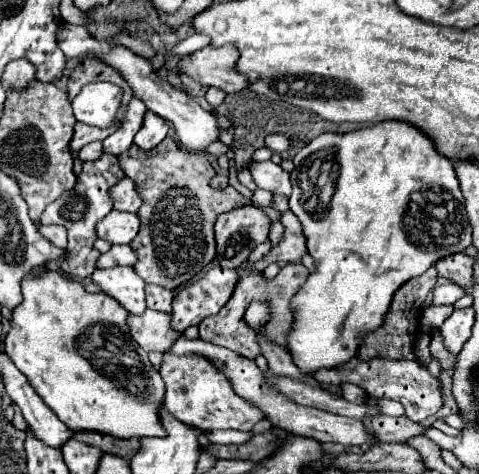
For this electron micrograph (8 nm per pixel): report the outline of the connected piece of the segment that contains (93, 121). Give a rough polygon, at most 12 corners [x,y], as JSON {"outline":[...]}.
{"outline":[[90,83],[72,101],[76,121],[108,127],[122,91]]}

